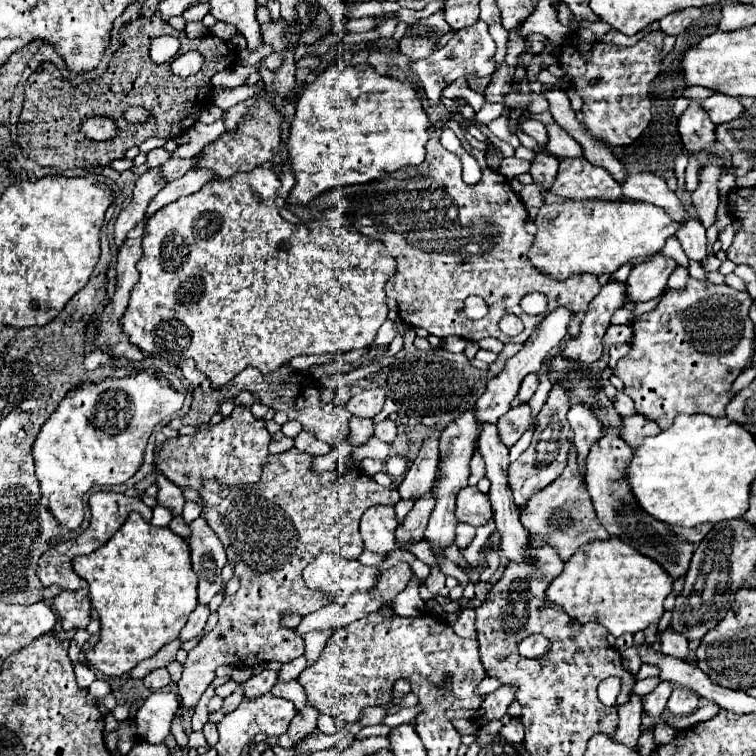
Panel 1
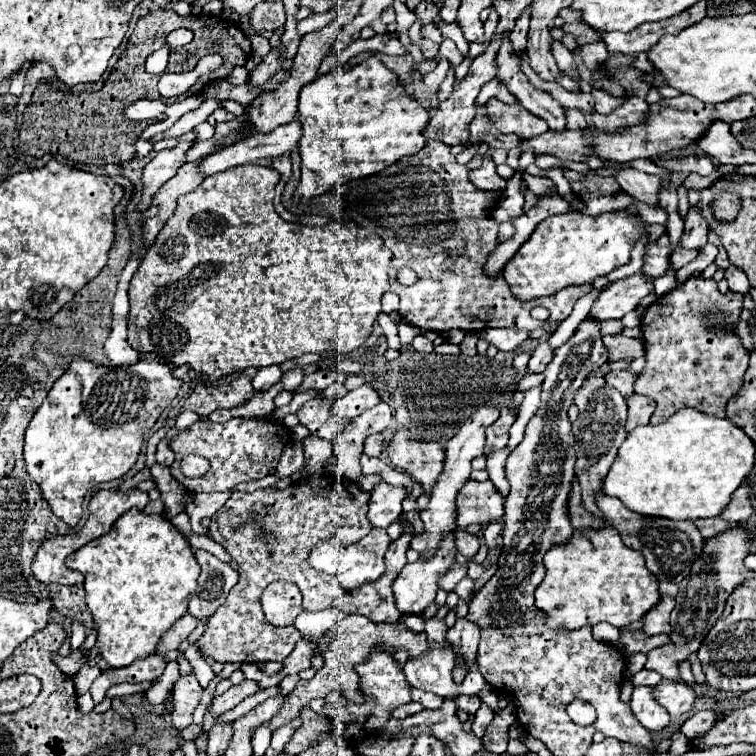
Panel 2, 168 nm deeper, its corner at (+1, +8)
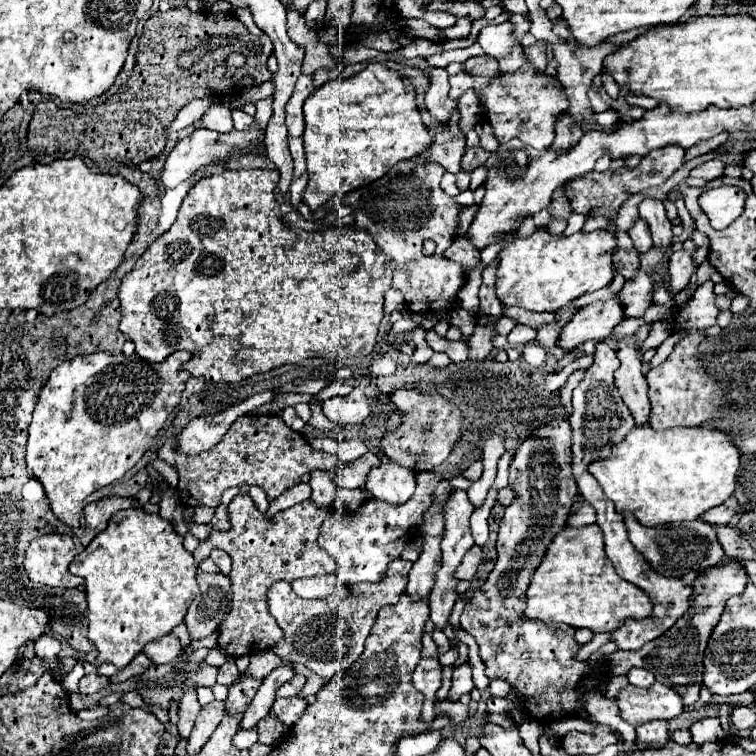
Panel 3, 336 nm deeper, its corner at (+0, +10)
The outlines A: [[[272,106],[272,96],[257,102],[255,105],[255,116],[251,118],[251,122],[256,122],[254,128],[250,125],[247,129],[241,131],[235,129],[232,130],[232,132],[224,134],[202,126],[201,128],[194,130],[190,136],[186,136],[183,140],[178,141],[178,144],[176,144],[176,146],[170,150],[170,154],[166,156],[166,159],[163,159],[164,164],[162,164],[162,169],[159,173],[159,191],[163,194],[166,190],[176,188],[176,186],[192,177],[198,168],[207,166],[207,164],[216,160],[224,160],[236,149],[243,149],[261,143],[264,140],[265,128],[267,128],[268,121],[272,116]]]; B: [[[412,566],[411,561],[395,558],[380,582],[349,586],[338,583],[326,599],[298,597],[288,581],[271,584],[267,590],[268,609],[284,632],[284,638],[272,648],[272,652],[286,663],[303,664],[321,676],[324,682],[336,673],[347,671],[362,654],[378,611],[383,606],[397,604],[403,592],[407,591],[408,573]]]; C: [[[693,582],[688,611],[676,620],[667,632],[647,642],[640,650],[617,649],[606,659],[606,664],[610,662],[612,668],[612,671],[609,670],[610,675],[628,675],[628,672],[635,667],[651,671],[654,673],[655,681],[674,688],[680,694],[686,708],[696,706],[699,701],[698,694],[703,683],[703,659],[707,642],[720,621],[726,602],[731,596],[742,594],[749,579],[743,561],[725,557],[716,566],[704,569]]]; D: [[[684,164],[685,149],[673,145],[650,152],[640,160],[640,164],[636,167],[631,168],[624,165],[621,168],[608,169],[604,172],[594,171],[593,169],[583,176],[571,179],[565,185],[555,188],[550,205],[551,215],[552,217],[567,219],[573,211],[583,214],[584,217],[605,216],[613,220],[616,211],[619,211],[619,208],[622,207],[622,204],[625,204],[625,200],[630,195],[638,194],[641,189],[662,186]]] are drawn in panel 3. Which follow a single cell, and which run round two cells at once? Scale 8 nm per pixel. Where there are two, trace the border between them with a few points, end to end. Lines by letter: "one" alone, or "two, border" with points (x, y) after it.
A: one
B: one
C: one
D: two, border (564, 185), (563, 190), (569, 200), (571, 210)

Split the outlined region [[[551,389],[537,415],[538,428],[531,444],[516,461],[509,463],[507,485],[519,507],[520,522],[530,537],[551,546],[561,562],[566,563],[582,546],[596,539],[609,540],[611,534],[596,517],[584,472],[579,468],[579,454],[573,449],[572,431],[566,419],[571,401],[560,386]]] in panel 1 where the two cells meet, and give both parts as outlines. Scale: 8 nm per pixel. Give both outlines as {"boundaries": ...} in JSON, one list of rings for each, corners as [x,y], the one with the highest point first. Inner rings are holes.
{"boundaries":[[[[553,386],[551,389],[547,402],[537,415],[538,428],[534,430],[531,444],[516,461],[509,463],[507,485],[508,489],[512,490],[518,507],[525,506],[525,502],[532,494],[542,490],[560,476],[567,465],[569,450],[573,449],[572,431],[566,419],[571,401],[569,401],[566,390],[561,389],[560,386]]],[[[570,449],[568,462],[562,473],[545,488],[532,494],[525,506],[518,508],[520,522],[531,538],[541,539],[545,545],[560,556],[566,563],[579,548],[597,540],[609,540],[611,534],[596,517],[590,493],[586,487],[584,472],[579,468],[579,454],[576,449]]]]}

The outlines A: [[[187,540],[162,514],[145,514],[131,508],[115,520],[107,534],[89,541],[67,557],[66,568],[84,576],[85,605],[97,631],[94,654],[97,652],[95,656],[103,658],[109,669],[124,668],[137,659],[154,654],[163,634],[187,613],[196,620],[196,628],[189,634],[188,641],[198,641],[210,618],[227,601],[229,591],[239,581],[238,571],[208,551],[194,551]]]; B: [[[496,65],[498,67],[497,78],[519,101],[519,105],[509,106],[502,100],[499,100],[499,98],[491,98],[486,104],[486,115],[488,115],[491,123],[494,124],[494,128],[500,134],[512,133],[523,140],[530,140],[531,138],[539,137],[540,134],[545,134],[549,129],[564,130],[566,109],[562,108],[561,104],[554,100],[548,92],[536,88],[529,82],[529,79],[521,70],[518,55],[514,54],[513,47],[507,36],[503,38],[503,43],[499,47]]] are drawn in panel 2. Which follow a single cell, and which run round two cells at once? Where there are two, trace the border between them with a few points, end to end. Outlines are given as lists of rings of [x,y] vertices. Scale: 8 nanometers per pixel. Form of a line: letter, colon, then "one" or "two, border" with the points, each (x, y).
A: two, border (194, 551), (193, 555), (200, 571), (196, 579), (195, 593), (188, 601), (187, 612)
B: two, border (519, 105), (541, 117), (550, 128)

